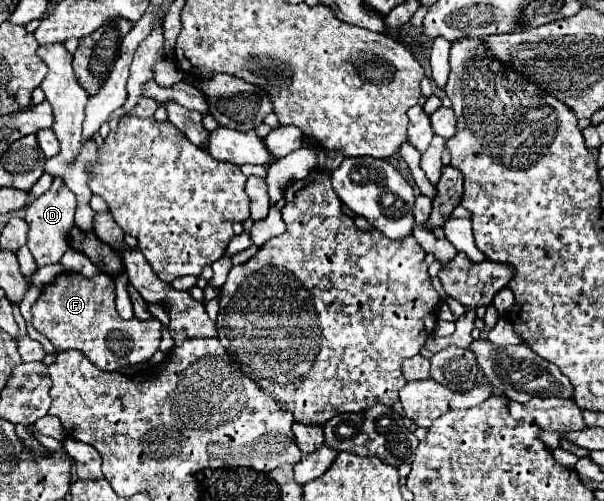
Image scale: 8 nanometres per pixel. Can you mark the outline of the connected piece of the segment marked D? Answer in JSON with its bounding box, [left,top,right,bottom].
[26,178,76,266]

